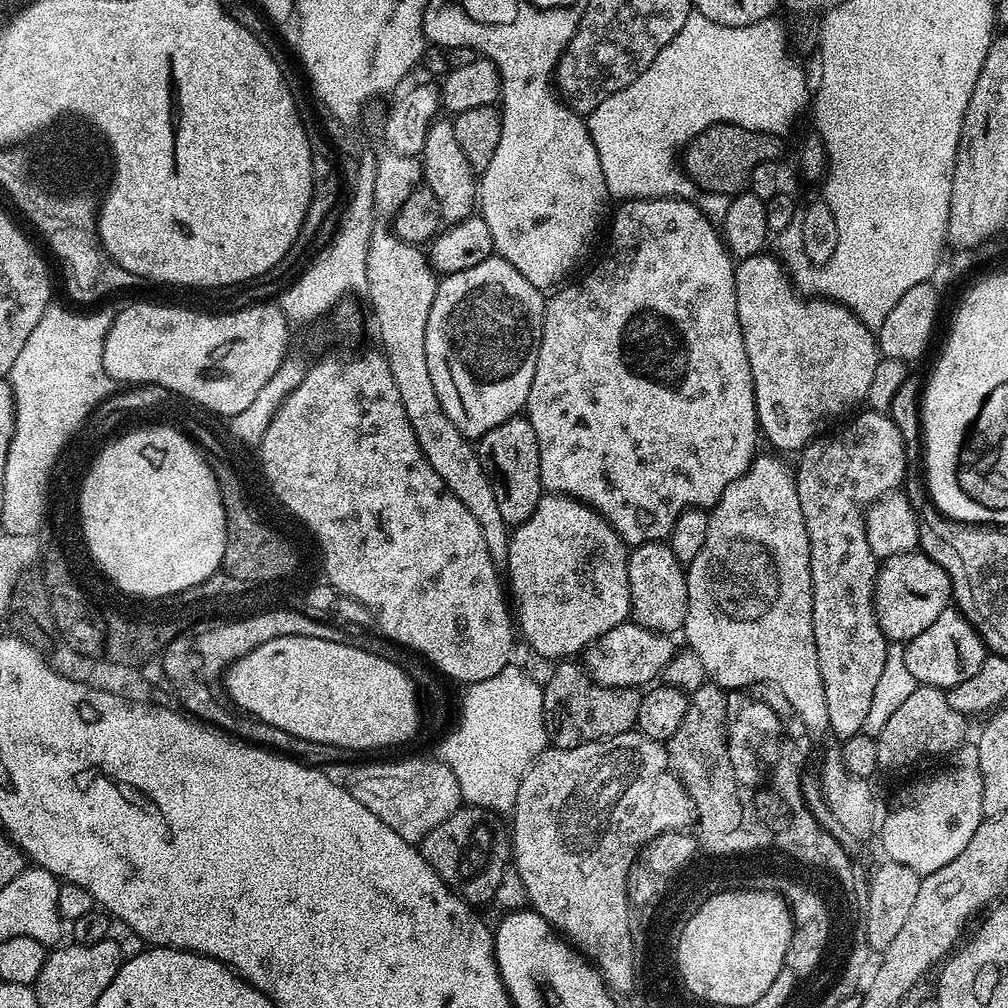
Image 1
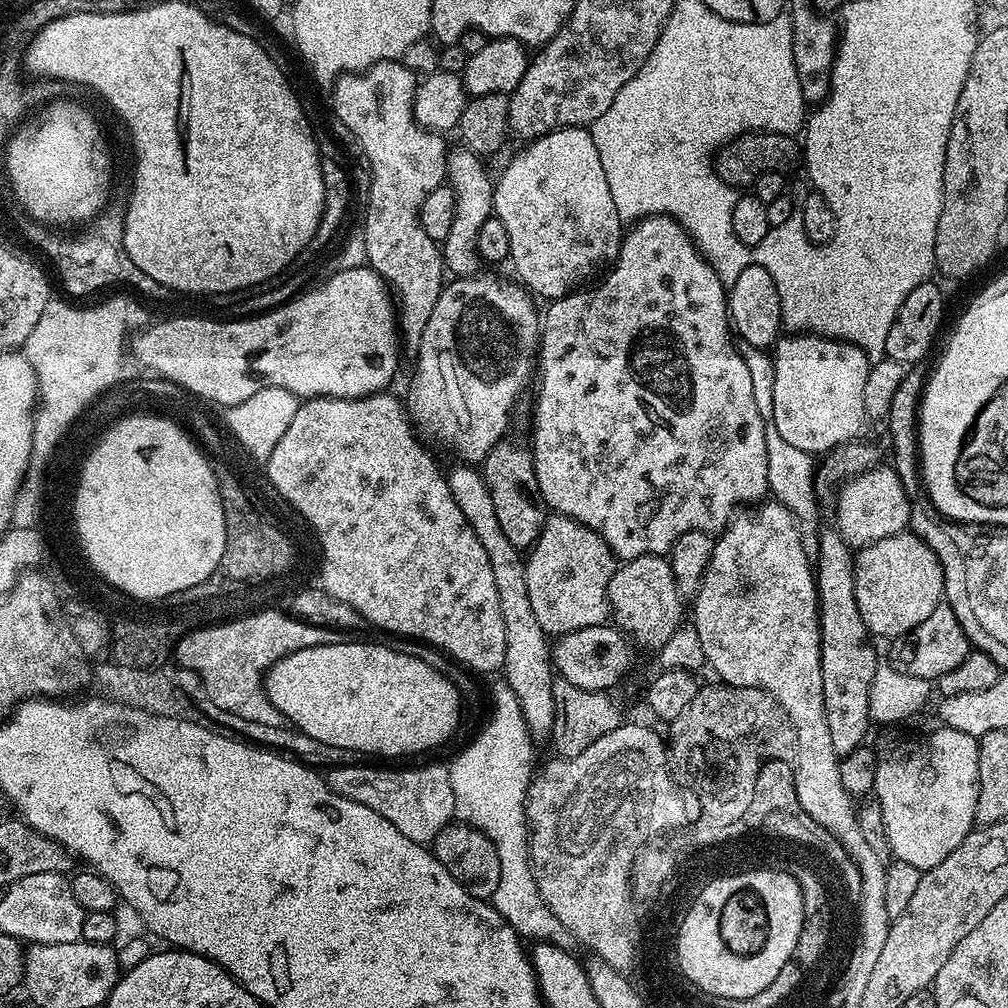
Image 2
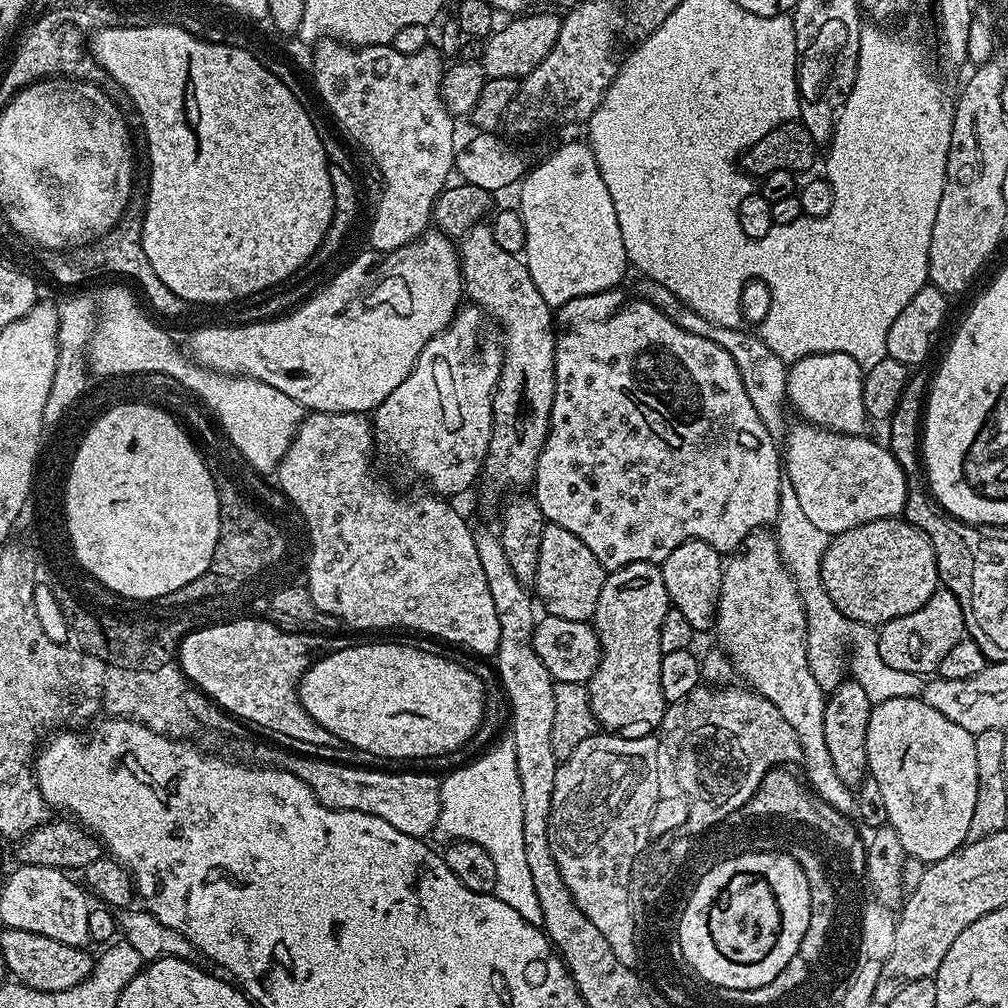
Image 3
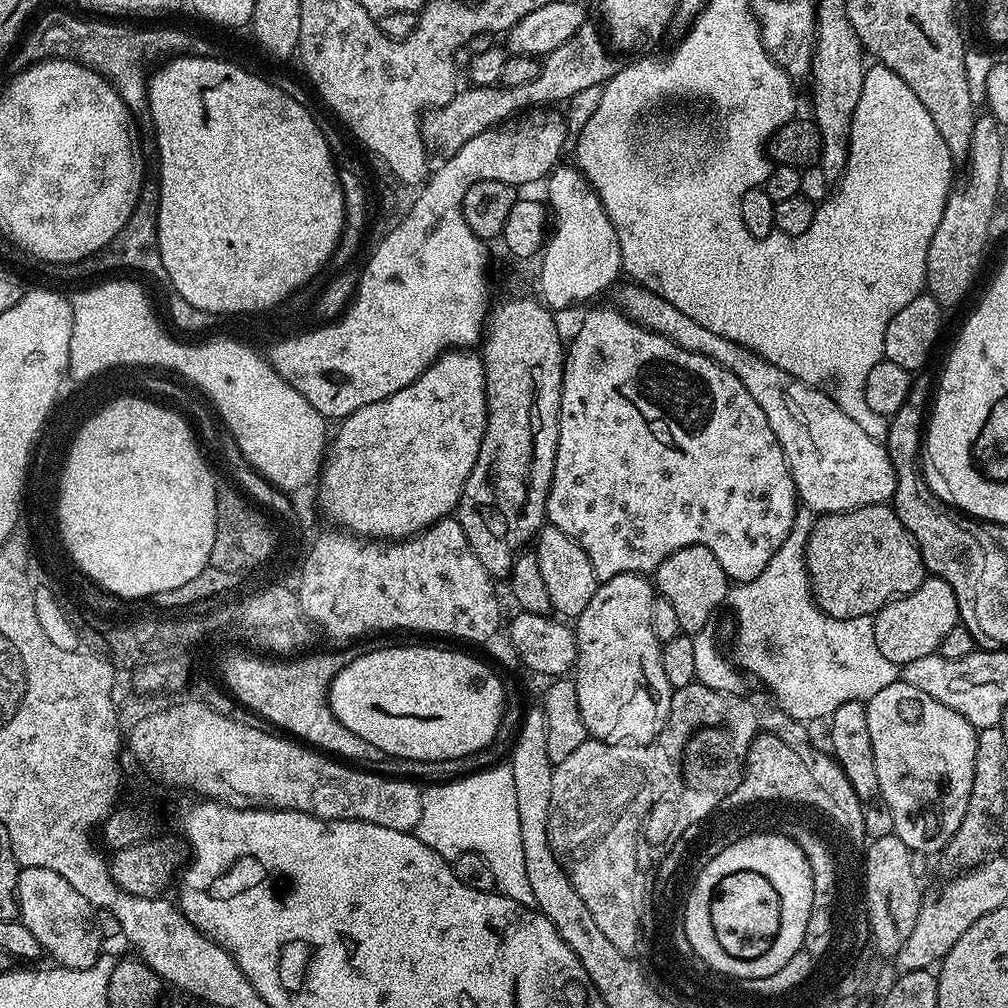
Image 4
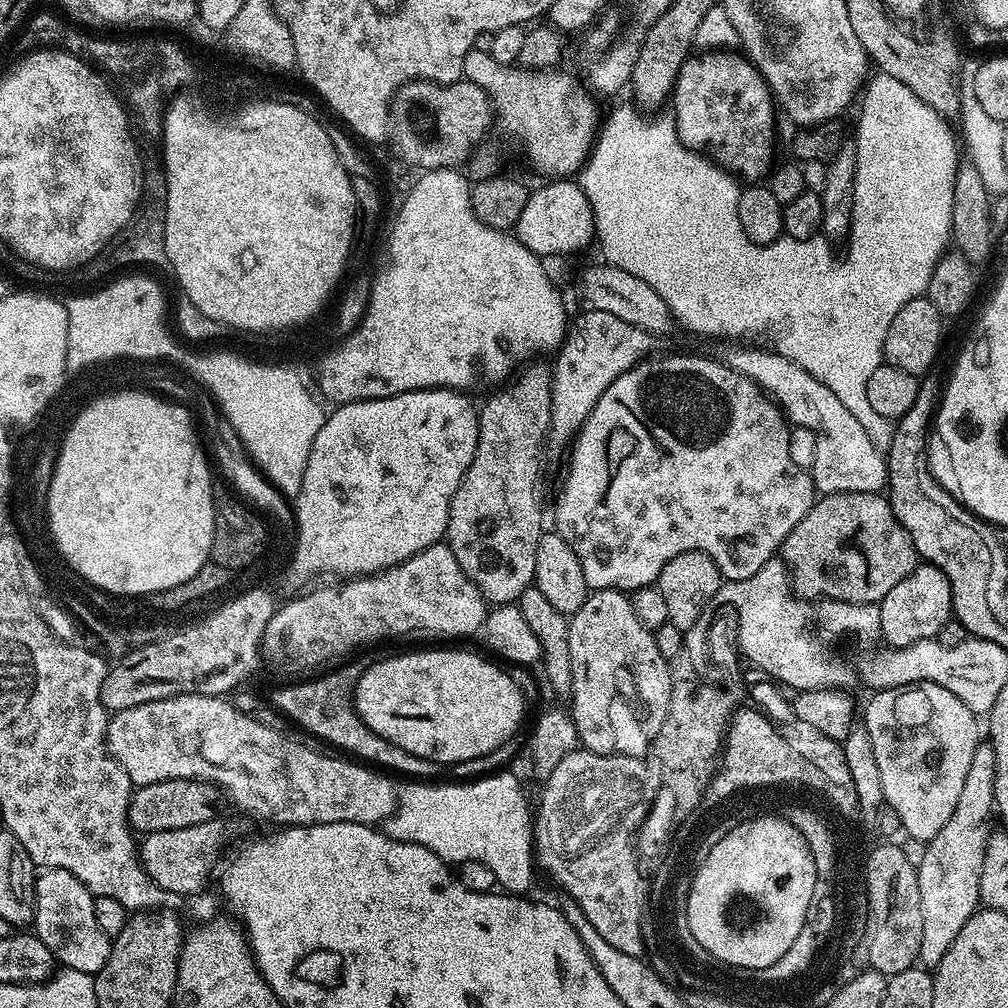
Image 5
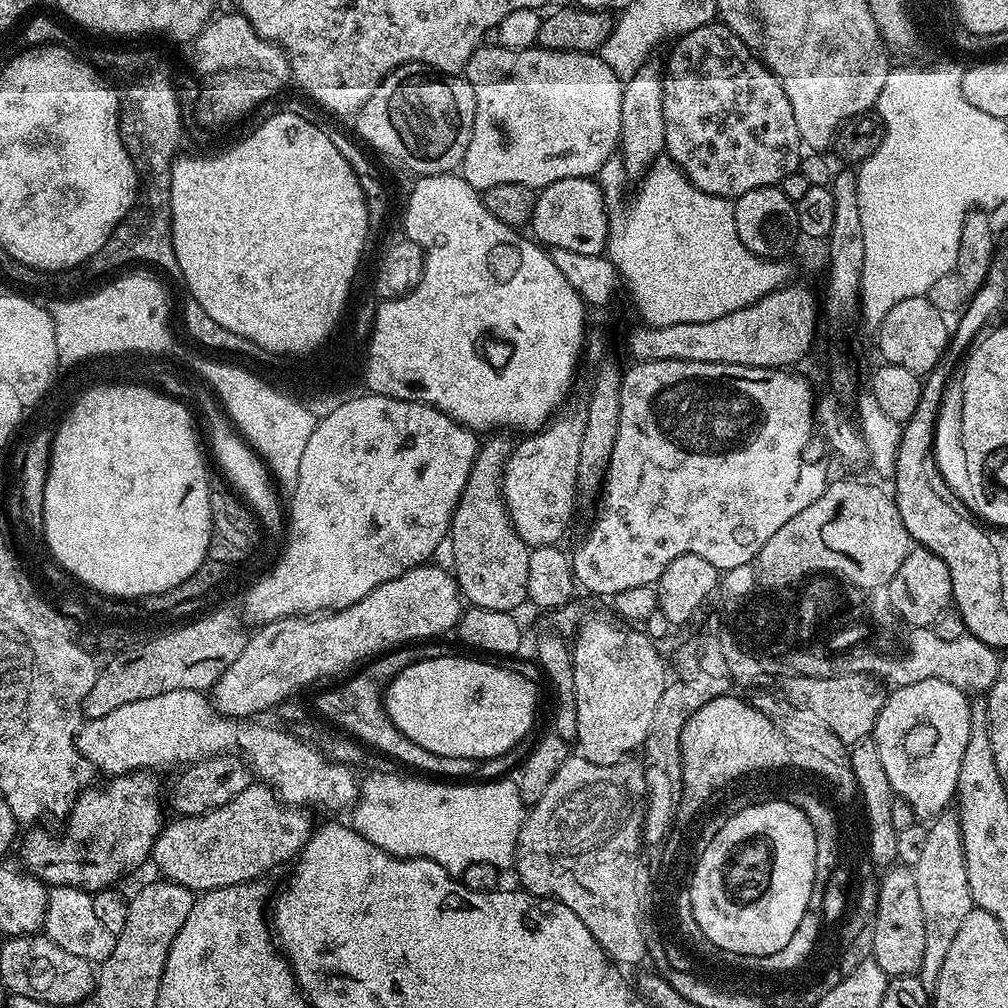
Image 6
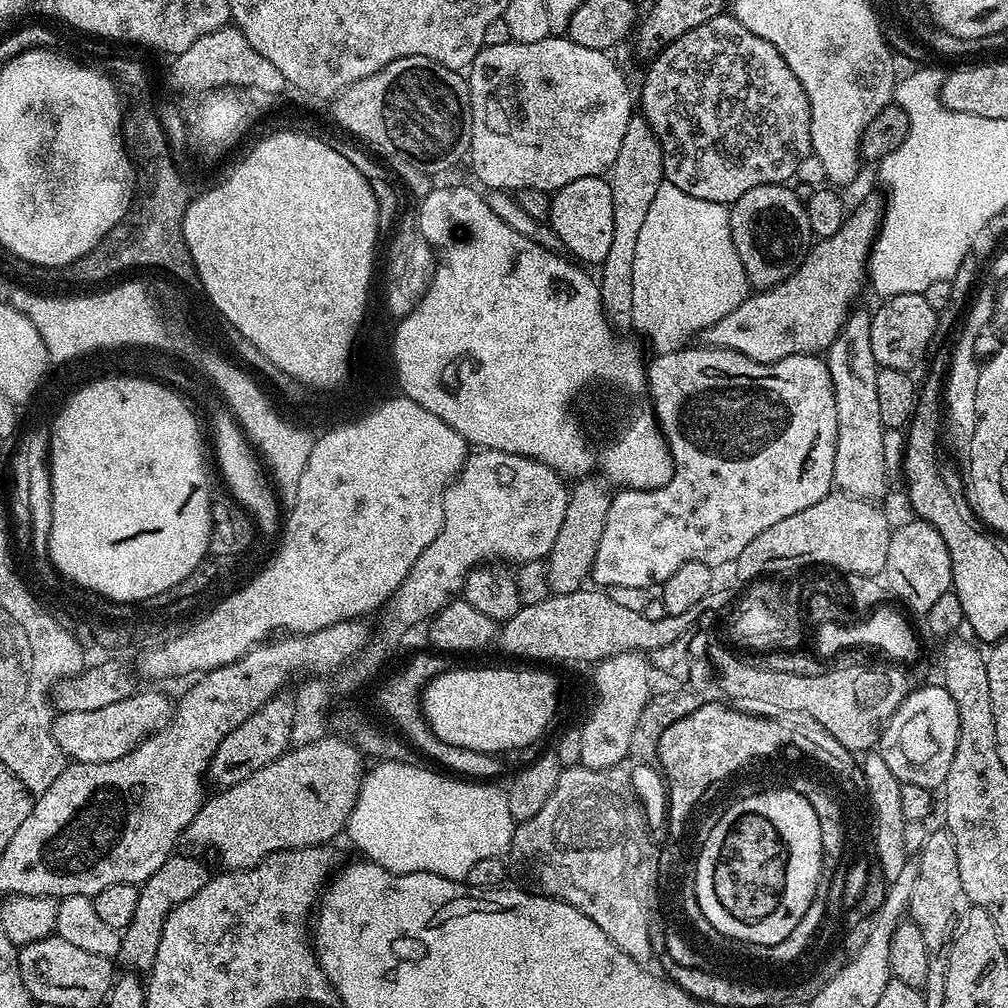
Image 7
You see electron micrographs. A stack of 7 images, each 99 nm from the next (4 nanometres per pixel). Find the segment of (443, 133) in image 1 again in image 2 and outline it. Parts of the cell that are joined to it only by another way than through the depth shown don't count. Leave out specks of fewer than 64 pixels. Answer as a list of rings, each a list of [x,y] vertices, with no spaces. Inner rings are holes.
[[[449,147],[446,184],[451,188],[456,201],[454,220],[450,222],[450,234],[446,234],[446,238],[442,241],[442,255],[445,269],[456,278],[475,276],[482,268],[480,253],[476,251],[476,235],[478,230],[482,230],[482,222],[486,222],[488,217],[493,215],[492,189],[494,187],[493,177],[488,177],[484,164],[485,161],[468,148]]]

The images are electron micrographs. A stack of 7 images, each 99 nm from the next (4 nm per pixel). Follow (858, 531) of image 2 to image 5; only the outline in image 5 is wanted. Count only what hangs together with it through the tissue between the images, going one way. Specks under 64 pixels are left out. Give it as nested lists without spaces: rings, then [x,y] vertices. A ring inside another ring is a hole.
[[[599,263],[590,265],[580,276],[580,296],[584,299],[583,307],[603,310],[606,314],[615,314],[617,318],[622,318],[622,322],[630,322],[657,338],[670,335],[672,328],[677,327],[677,323],[672,316],[670,306],[662,302],[661,296],[647,282],[642,282],[642,278],[634,278],[634,274],[622,270],[618,265]],[[744,342],[717,344],[720,345],[714,352],[715,359],[727,364],[730,370],[750,378],[763,392],[768,393],[795,427],[797,424],[820,435],[824,452],[814,453],[810,463],[812,485],[817,493],[829,496],[839,492],[880,492],[887,485],[888,461],[885,453],[870,442],[862,422],[858,422],[858,418],[854,418],[854,414],[842,406],[838,394],[834,394],[830,386],[822,386],[814,374],[806,374],[802,366],[790,362],[790,358],[782,358],[782,354],[767,347],[752,348],[756,346]]]

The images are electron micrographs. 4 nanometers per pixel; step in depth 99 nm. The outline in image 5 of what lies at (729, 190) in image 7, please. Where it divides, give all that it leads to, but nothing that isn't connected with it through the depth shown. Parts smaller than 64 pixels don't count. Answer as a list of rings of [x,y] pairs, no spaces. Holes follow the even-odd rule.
[[[732,50],[701,53],[689,56],[670,97],[678,138],[687,148],[711,156],[741,181],[763,181],[777,159],[778,108],[772,90],[747,55],[735,56]]]

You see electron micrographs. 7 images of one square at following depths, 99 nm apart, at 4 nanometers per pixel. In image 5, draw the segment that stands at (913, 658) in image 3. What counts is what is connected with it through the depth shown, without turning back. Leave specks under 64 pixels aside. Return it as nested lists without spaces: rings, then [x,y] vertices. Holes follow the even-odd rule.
[[[917,563],[916,569],[886,598],[882,598],[878,605],[880,610],[880,622],[878,631],[884,635],[883,643],[889,648],[905,648],[914,646],[914,642],[923,640],[935,640],[937,634],[946,626],[948,620],[953,619],[952,596],[950,582],[942,570],[938,570],[933,564]]]

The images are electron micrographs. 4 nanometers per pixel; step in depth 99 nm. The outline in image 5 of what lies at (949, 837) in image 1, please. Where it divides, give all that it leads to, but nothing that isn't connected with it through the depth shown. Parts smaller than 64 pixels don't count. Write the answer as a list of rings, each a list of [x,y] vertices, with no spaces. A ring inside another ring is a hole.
[[[907,684],[897,688],[881,688],[873,691],[864,708],[862,727],[870,734],[874,745],[874,759],[878,762],[878,771],[882,777],[882,794],[885,805],[898,814],[900,827],[909,837],[933,840],[950,822],[954,806],[962,794],[962,785],[966,783],[966,773],[970,771],[970,758],[982,742],[982,724],[977,713],[962,702],[950,690],[937,684]]]

